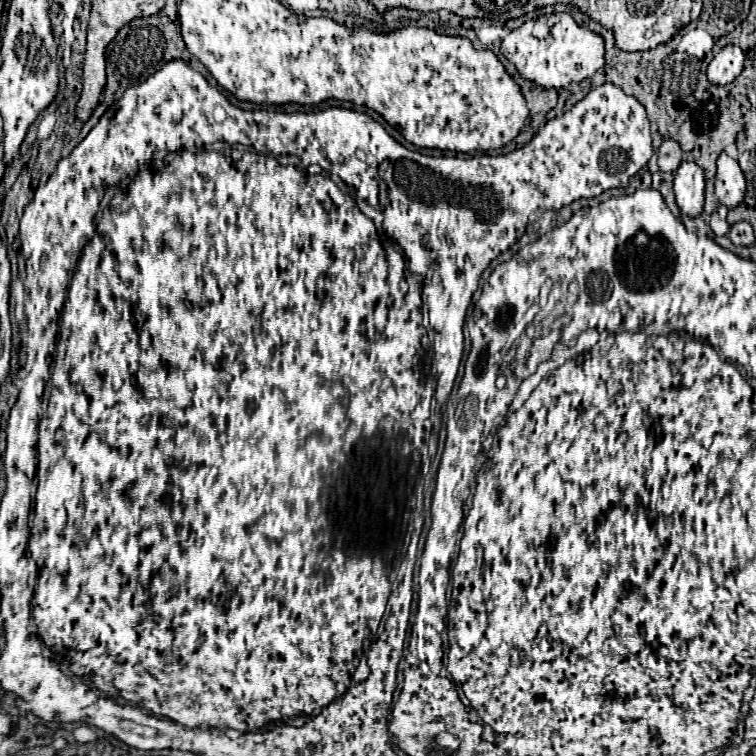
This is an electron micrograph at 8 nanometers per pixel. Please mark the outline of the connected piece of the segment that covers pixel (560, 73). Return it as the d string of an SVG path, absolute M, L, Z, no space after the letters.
M553 13L549 19L545 19L545 23L547 31L537 35L535 21L527 21L519 29L511 31L501 43L501 53L517 67L517 73L523 79L545 89L559 89L591 77L605 65L603 39L587 27L577 25L569 13Z

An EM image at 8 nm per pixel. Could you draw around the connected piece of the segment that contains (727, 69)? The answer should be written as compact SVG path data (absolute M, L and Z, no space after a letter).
M727 45L709 63L707 79L713 85L727 85L743 71L743 61L745 61L743 51L735 45Z

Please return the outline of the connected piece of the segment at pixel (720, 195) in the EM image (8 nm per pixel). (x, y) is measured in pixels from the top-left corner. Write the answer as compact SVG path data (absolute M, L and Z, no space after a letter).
M721 153L717 159L717 177L715 177L715 195L721 205L735 209L745 199L745 177L737 161L727 153Z

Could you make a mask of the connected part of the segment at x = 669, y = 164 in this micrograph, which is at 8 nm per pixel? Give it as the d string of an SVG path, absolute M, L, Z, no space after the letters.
M665 139L657 151L657 157L659 157L659 169L661 171L667 171L667 173L675 173L677 167L681 165L681 147L677 145L677 141L673 139Z

